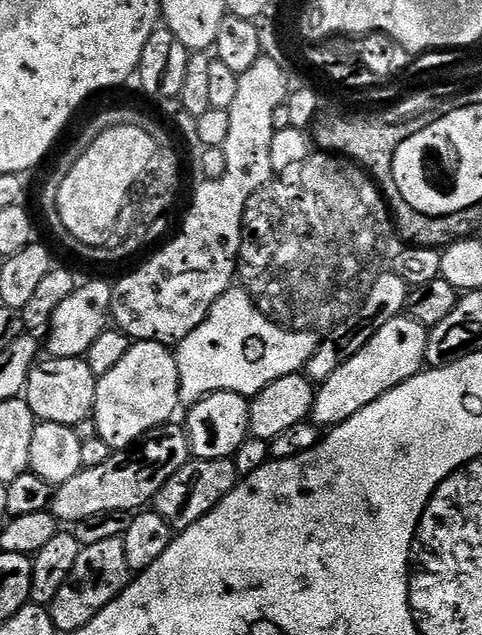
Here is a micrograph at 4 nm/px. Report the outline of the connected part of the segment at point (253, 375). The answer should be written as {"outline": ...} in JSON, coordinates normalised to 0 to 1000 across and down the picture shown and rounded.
{"outline":[[[477,452],[444,476],[429,501],[363,543],[376,638],[409,636],[446,617],[527,625],[560,602],[622,586],[654,554],[645,529],[604,529],[566,517],[533,498],[533,488],[500,460]]]}

